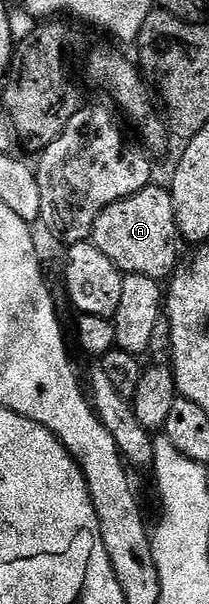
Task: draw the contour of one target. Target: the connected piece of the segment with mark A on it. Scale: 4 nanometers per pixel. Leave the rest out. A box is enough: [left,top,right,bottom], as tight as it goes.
[92,185,179,277]

